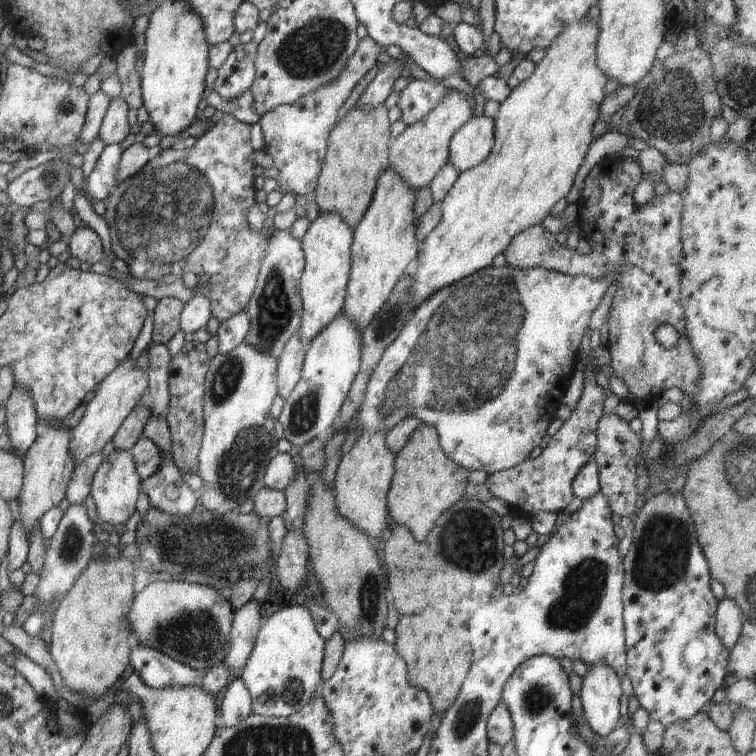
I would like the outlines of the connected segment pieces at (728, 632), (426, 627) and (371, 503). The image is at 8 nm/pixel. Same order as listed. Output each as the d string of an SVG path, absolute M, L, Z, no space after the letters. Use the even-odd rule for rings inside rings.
M724 597L718 601L715 614L715 633L720 638L720 642L726 646L726 650L731 651L739 640L743 621L744 616L734 600Z
M426 606L426 610L419 610L418 616L416 614L402 616L398 628L395 628L395 646L398 656L406 663L408 682L410 686L428 693L434 714L441 713L443 716L454 704L474 660L474 650L472 650L470 630L468 630L470 626L467 627L467 623L468 620L454 622L454 618L446 618L446 614L438 614L438 610L430 610L430 606Z
M364 430L351 450L341 458L333 486L338 514L371 539L378 538L382 530L390 527L387 498L397 456L386 446L386 433L384 430Z

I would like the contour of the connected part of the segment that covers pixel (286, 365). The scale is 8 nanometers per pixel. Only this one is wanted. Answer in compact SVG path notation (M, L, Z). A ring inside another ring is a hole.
M296 332L290 336L290 340L286 342L286 346L278 358L277 395L284 401L292 394L296 384L300 382L305 351L300 332Z

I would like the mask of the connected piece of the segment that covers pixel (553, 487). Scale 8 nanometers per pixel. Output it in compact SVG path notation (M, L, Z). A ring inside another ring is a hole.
M593 362L586 365L582 395L576 408L556 434L551 436L550 442L537 458L530 458L512 468L487 475L485 484L492 496L510 506L508 520L518 516L532 519L538 512L565 512L568 504L574 500L572 481L578 470L593 458L597 447L596 429L603 415L602 405L605 399L604 390L597 383L599 371L599 366Z

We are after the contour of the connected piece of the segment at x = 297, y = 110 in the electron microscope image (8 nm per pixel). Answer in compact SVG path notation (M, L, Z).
M368 36L359 40L354 54L346 62L346 68L334 82L302 96L294 104L276 106L274 110L261 115L259 123L265 141L262 149L268 156L272 156L273 166L278 168L277 182L282 194L291 192L303 195L307 192L311 193L317 186L326 154L327 138L338 122L338 112L356 84L373 66L376 66L381 50L382 46Z

